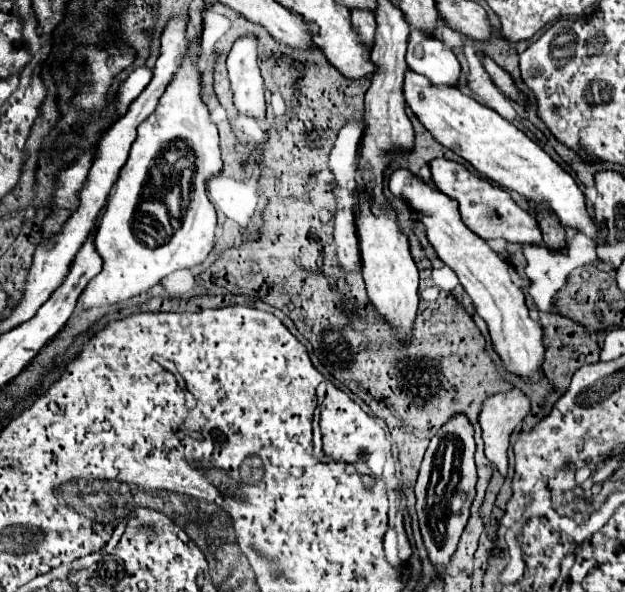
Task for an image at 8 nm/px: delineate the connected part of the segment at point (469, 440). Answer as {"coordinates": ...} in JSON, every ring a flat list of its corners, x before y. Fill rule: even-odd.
{"coordinates":[[453,415,449,423,445,423,441,431,437,431,437,435,431,439,425,459,421,463,419,479,415,483,417,515,423,541,429,551,429,559,435,565,437,573,441,573,441,569,445,569,445,565,449,563,463,533,463,527,469,519,469,507,475,499,477,483,473,453,475,453,473,427,469,425,467,417]]}

